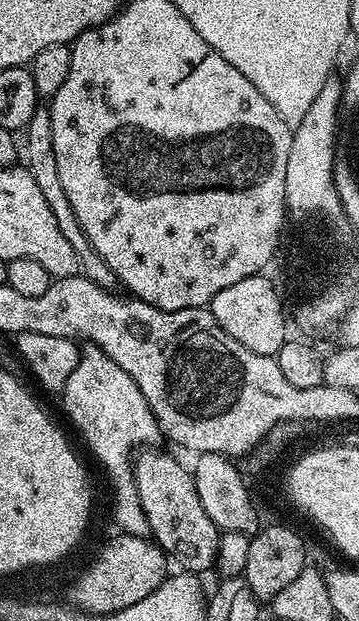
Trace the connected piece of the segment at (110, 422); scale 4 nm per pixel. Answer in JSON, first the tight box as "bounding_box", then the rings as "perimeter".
{"bounding_box":[63,343,162,537],"perimeter":[[[86,343],[81,348],[81,357],[71,370],[63,389],[65,412],[71,423],[77,427],[79,435],[85,439],[93,456],[105,467],[109,480],[113,483],[113,520],[126,536],[148,537],[150,530],[143,506],[140,504],[133,477],[135,453],[146,446],[162,443],[161,427],[155,414],[143,398],[143,390],[135,386],[135,378],[123,370],[102,348]]]}

